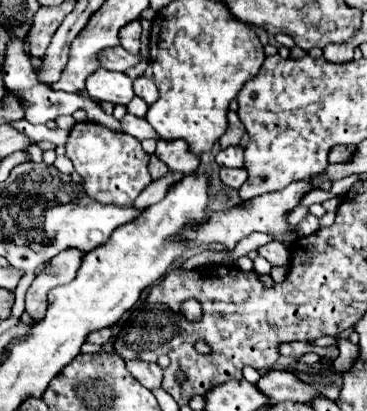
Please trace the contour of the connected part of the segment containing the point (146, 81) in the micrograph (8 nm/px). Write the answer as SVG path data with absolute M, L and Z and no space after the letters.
M147 76L137 78L137 80L133 82L133 86L135 86L135 94L137 94L139 98L143 98L149 106L159 98L157 86L155 86L155 84L153 84L153 80L151 80L151 78L147 78Z

